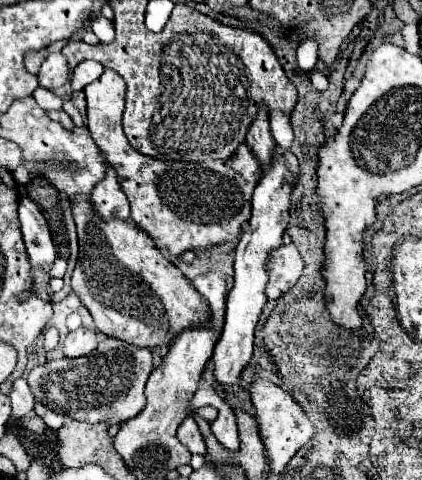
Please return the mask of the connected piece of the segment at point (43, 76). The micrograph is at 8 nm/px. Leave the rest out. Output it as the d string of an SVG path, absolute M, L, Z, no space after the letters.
M58 52L58 54L50 54L38 72L38 82L42 88L54 90L58 86L62 86L68 80L68 62L66 58Z

